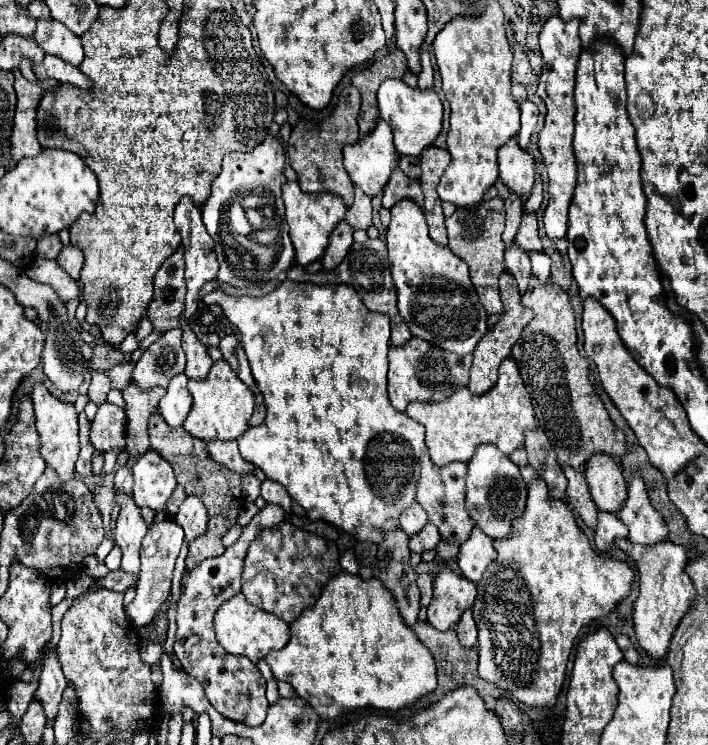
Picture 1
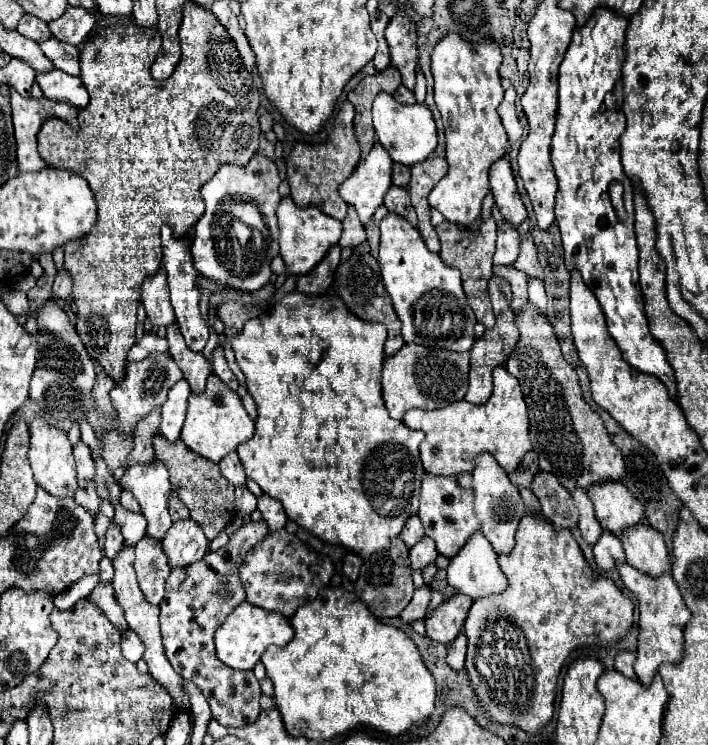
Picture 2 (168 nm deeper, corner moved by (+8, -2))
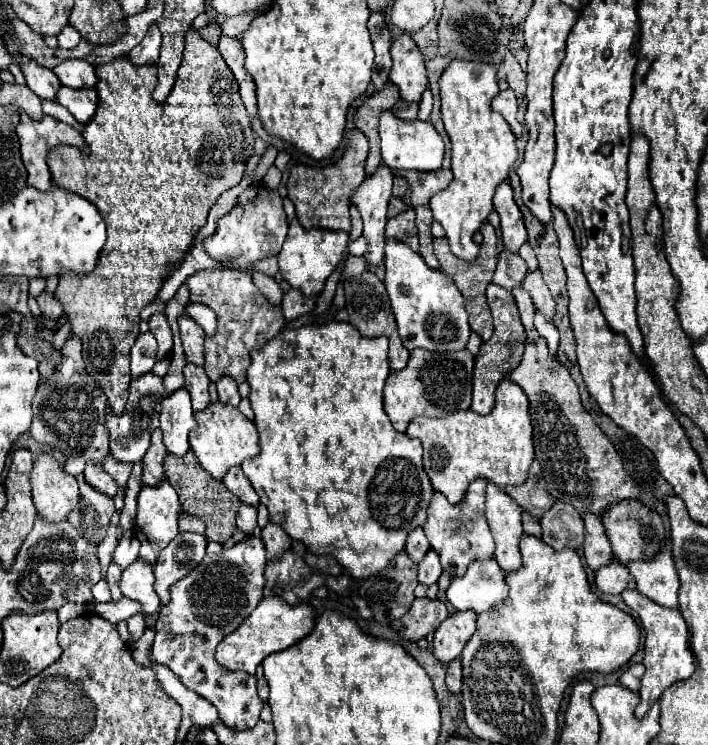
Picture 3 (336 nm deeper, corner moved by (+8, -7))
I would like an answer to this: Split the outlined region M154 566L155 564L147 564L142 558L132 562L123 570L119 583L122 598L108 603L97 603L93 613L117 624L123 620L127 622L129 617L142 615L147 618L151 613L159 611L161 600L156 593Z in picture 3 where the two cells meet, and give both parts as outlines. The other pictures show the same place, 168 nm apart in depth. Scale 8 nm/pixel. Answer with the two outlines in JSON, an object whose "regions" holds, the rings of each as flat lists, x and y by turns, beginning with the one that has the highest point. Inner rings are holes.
{"regions":[[[138,558,123,570,119,583,123,597,138,601,147,616,161,608,161,600,155,588,154,566]],[[123,596,119,600,113,600,108,603,97,603,93,613,113,624,123,620,127,622,129,617,136,615,142,615,144,618,147,618,147,613,144,613,138,601,133,601,133,599]]]}

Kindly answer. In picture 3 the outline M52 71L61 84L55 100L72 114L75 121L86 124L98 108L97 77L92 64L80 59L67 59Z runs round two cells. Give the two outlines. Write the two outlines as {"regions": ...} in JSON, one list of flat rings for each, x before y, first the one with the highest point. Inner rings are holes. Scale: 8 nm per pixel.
{"regions":[[[80,59,61,61,52,69,61,85,71,89,95,88,97,77,92,64]],[[61,85,55,100,72,114,75,121,83,124,90,121,98,108,95,88,71,89,67,85]]]}

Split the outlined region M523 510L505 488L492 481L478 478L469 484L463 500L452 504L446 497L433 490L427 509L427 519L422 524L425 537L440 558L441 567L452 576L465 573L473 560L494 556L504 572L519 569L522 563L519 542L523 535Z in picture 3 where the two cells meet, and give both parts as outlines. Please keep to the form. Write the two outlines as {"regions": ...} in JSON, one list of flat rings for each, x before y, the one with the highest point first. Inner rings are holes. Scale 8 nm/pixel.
{"regions":[[[475,479,459,504,450,503,442,493,433,490,427,519,421,527,431,549,438,553,441,567,452,576,464,574,471,561,490,558,494,554,495,544,485,516,485,487,486,479]],[[489,480,485,487,485,516,495,544,494,559,504,572,519,569,522,563,519,542,523,535,523,510,505,488]]]}

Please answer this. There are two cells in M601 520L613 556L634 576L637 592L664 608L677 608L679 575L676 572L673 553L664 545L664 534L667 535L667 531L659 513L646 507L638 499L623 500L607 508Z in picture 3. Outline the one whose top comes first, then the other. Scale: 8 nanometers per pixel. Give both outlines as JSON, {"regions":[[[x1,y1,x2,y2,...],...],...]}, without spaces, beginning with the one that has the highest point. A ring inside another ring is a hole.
{"regions":[[[623,500,607,508,601,516,602,526,608,536,613,556,620,564,626,565,630,561,647,560,663,550,664,534,667,535,662,517,653,509,646,507,640,500]],[[670,548,651,559,630,561,625,567,634,576,637,592,664,608,677,608,679,575]]]}

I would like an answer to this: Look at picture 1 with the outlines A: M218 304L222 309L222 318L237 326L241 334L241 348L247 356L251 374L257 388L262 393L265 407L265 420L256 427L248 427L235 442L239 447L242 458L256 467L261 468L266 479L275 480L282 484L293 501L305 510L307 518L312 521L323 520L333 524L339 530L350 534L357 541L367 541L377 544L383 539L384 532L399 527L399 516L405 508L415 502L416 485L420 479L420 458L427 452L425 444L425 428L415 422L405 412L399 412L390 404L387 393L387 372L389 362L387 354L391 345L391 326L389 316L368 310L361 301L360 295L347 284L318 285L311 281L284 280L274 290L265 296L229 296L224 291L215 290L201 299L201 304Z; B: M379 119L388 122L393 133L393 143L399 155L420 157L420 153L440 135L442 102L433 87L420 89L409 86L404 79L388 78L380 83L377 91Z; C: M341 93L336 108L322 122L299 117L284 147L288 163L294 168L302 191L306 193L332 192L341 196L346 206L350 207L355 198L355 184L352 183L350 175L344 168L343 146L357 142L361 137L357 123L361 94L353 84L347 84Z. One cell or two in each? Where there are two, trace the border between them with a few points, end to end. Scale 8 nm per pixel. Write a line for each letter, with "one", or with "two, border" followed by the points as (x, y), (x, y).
A: one
B: one
C: one

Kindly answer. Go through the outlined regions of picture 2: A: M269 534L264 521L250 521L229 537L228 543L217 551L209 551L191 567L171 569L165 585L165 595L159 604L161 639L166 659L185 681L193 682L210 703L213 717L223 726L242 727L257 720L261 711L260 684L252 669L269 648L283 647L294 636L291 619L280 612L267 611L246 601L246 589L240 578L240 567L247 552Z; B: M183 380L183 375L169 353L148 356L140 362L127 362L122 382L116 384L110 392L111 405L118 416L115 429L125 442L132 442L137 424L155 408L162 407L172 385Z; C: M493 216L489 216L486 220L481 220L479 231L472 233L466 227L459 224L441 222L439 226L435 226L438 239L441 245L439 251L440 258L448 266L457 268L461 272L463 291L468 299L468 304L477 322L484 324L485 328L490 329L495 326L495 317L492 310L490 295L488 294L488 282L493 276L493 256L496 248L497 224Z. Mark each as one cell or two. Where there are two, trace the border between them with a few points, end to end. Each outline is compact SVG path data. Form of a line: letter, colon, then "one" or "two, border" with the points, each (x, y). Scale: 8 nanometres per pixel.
A: two, border (244, 602), (242, 601), (215, 630), (214, 651), (216, 656), (230, 667), (251, 671)
B: one
C: one

